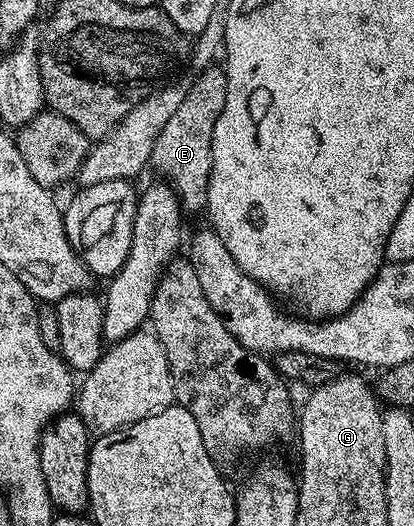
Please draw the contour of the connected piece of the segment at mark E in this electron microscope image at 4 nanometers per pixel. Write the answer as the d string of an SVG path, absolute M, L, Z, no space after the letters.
M208 66L204 73L197 78L196 81L191 81L186 90L186 98L182 98L182 103L178 105L178 110L174 110L174 115L171 116L170 122L166 122L166 126L162 126L162 134L158 134L158 142L154 142L154 150L152 151L152 158L150 161L151 167L156 167L157 177L163 178L167 183L171 184L172 189L176 192L176 196L180 199L181 209L185 213L200 212L203 213L208 207L208 183L210 182L210 174L212 173L212 135L214 134L214 122L218 122L218 114L222 114L222 106L226 106L226 86L228 79L224 73L223 67Z

